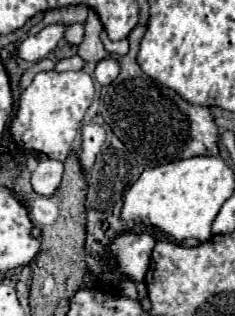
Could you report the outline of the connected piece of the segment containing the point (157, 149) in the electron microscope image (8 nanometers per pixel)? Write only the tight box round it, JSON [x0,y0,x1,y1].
[106,26,218,166]

